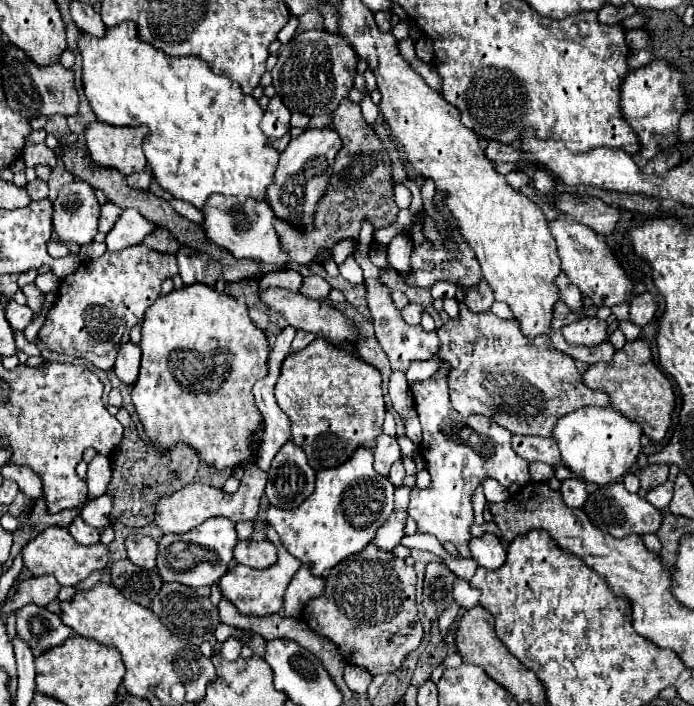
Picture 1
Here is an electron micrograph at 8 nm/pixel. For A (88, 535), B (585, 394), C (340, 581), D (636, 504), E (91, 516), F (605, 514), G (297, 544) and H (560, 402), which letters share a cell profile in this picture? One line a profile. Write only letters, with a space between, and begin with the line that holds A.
A
B H
C
D F
E
G

